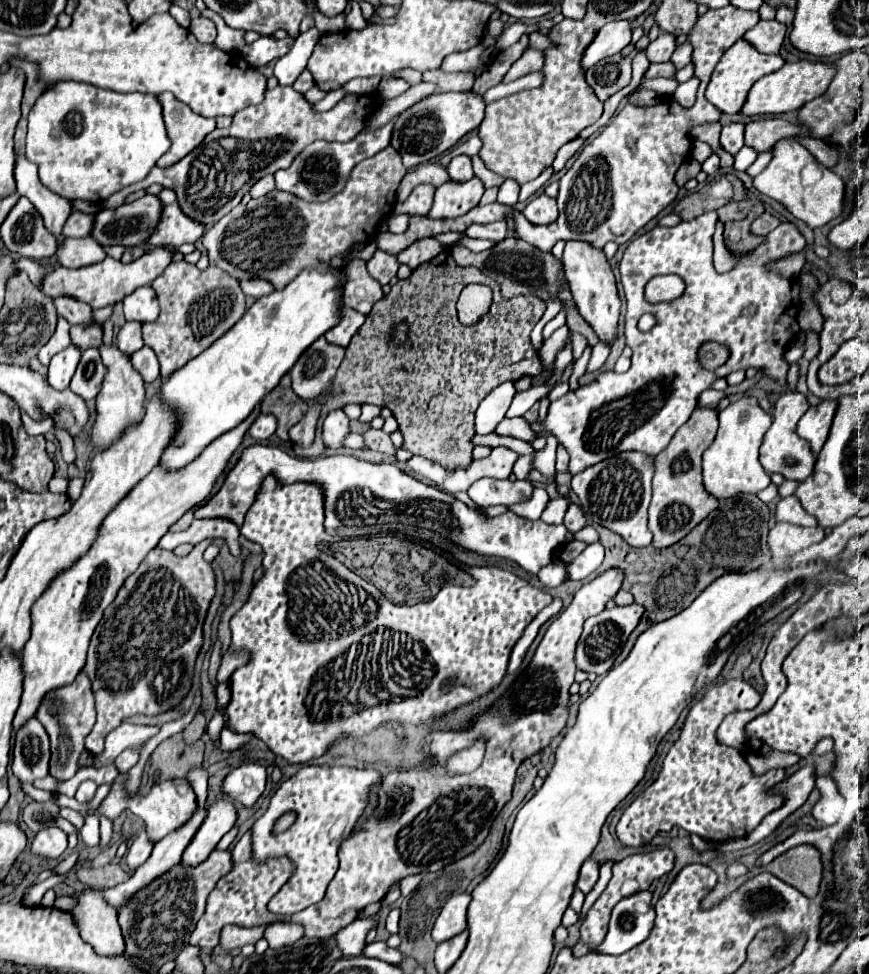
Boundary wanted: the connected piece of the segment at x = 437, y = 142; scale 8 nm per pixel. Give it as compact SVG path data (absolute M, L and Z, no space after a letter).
M474 92L432 94L394 118L394 132L390 144L402 154L404 166L414 168L452 148L462 136L478 128L482 118L484 118L484 100Z

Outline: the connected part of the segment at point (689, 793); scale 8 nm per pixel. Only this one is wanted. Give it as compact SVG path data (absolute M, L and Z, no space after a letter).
M726 680L710 686L698 702L692 704L680 738L666 754L656 782L624 810L616 826L616 834L624 846L642 846L658 832L668 832L674 826L712 842L722 842L728 836L746 836L758 826L758 820L782 804L780 796L770 796L766 792L778 784L778 780L784 780L786 770L780 768L756 776L740 750L724 746L716 740L716 728L726 714L734 710L750 710L758 702L760 694L750 682Z

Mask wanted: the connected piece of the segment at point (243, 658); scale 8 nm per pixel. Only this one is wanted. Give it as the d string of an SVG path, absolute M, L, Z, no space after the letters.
M226 652L222 656L222 666L218 670L218 682L228 682L228 676L232 674L232 670L236 670L236 666L242 666L244 662L248 662L248 654L244 652Z

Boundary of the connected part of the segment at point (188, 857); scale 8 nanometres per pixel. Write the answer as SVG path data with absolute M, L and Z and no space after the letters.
M218 800L208 808L204 824L198 828L196 836L190 840L188 848L182 854L184 866L198 866L202 864L210 852L216 848L220 838L234 826L236 822L236 808L228 800Z

